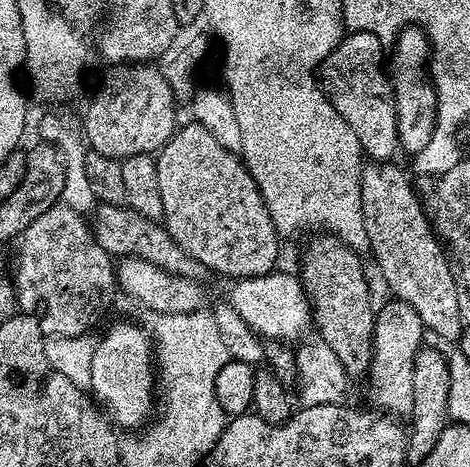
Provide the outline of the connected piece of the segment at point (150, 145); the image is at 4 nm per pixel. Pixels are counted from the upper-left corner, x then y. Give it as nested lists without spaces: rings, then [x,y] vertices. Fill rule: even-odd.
[[[154,62],[120,64],[109,70],[110,77],[99,86],[80,123],[85,143],[93,151],[120,161],[132,154],[157,153],[169,142],[179,123],[178,104],[168,79]]]

